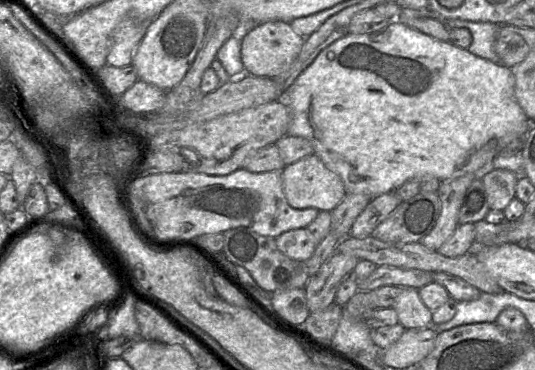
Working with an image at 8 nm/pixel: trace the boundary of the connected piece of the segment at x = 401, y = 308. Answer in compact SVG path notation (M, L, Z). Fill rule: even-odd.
M403 287L393 308L398 314L399 323L406 329L431 327L433 312L422 301L419 289Z

